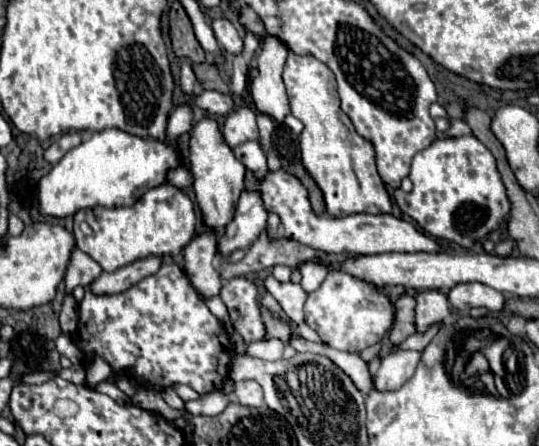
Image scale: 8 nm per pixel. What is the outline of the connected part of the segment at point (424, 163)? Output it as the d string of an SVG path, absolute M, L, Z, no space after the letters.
M473 135L469 137L457 137L457 139L437 139L427 149L415 153L411 163L409 179L413 181L413 191L406 193L400 188L393 193L393 199L397 207L407 213L423 233L427 233L433 239L443 239L449 243L455 243L463 249L471 249L477 241L485 239L491 231L495 231L509 215L509 197L505 193L505 185L501 181L501 175L495 165L495 157L491 151Z

